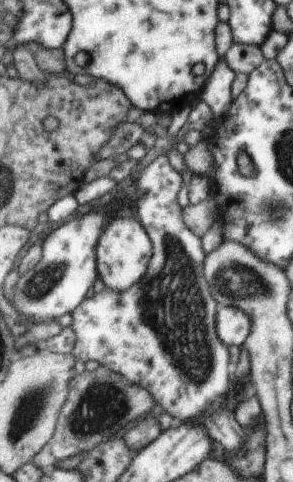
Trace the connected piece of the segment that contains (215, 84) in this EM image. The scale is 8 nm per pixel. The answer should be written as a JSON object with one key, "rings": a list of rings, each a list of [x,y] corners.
{"rings":[[[225,55],[219,56],[218,65],[206,80],[204,93],[200,98],[209,105],[217,120],[227,114],[233,102],[230,96],[230,86],[234,81],[234,77],[236,77],[236,73],[230,69],[225,60]]]}

